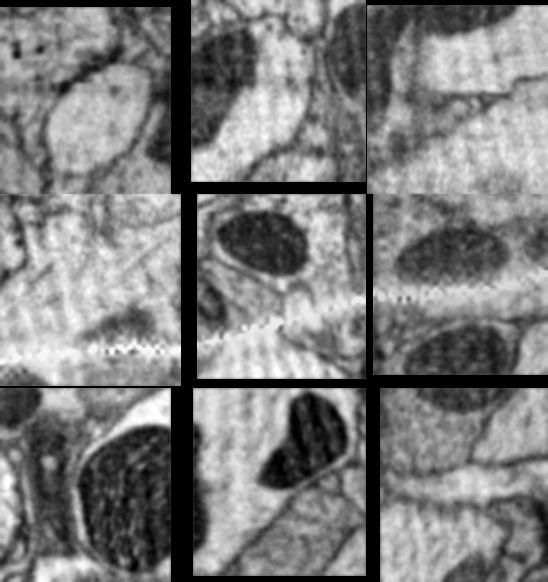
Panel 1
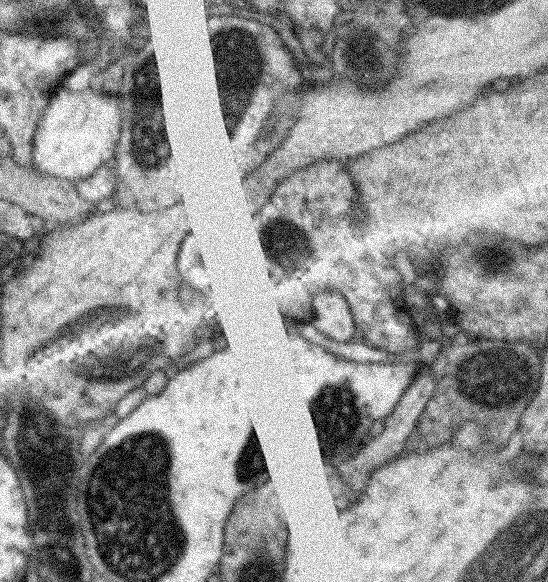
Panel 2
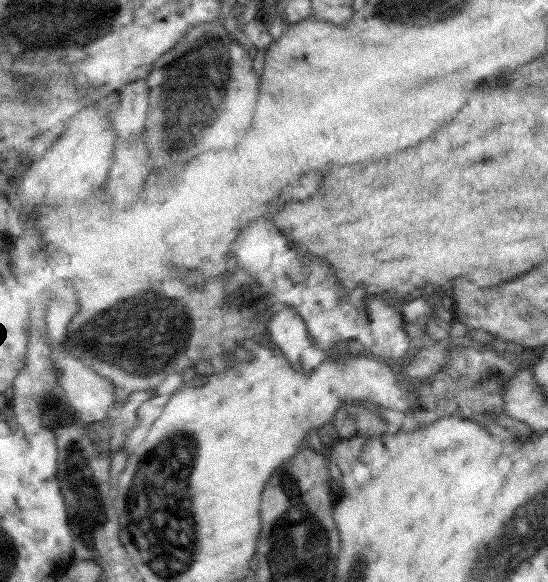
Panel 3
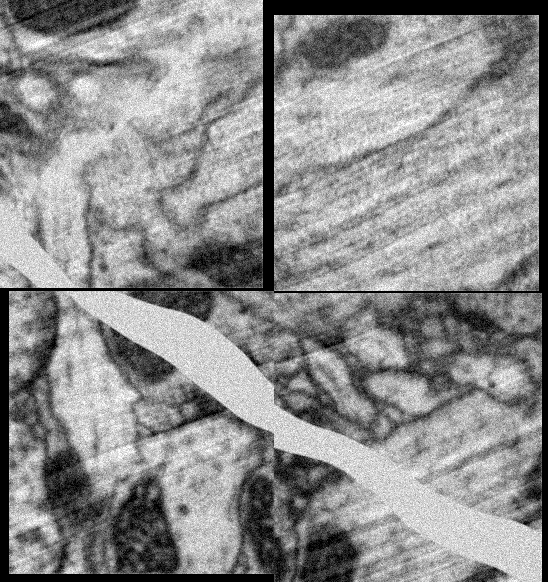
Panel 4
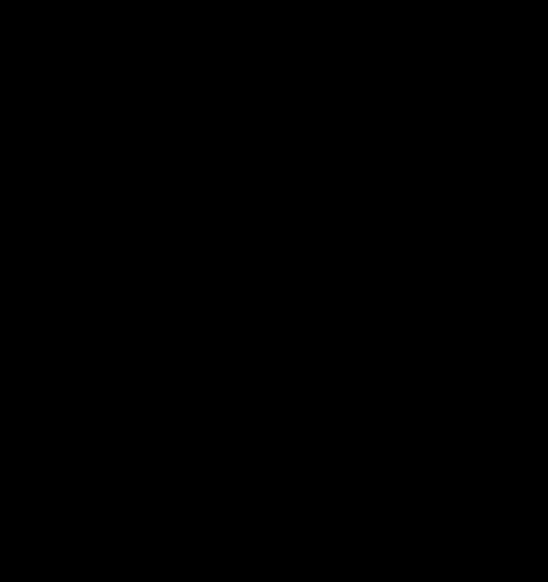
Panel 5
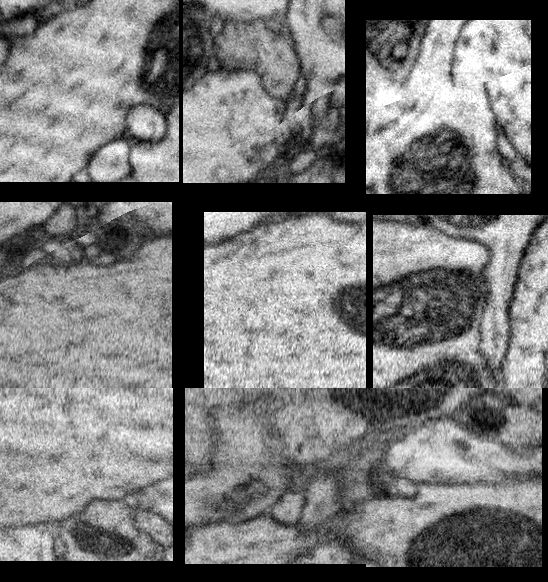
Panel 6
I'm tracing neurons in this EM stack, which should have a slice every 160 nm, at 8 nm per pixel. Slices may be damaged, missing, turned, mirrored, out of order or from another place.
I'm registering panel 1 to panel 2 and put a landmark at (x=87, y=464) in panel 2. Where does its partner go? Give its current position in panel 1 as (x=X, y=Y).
(x=91, y=455)

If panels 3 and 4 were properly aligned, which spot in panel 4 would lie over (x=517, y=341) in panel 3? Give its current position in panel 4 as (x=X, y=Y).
(x=503, y=329)

